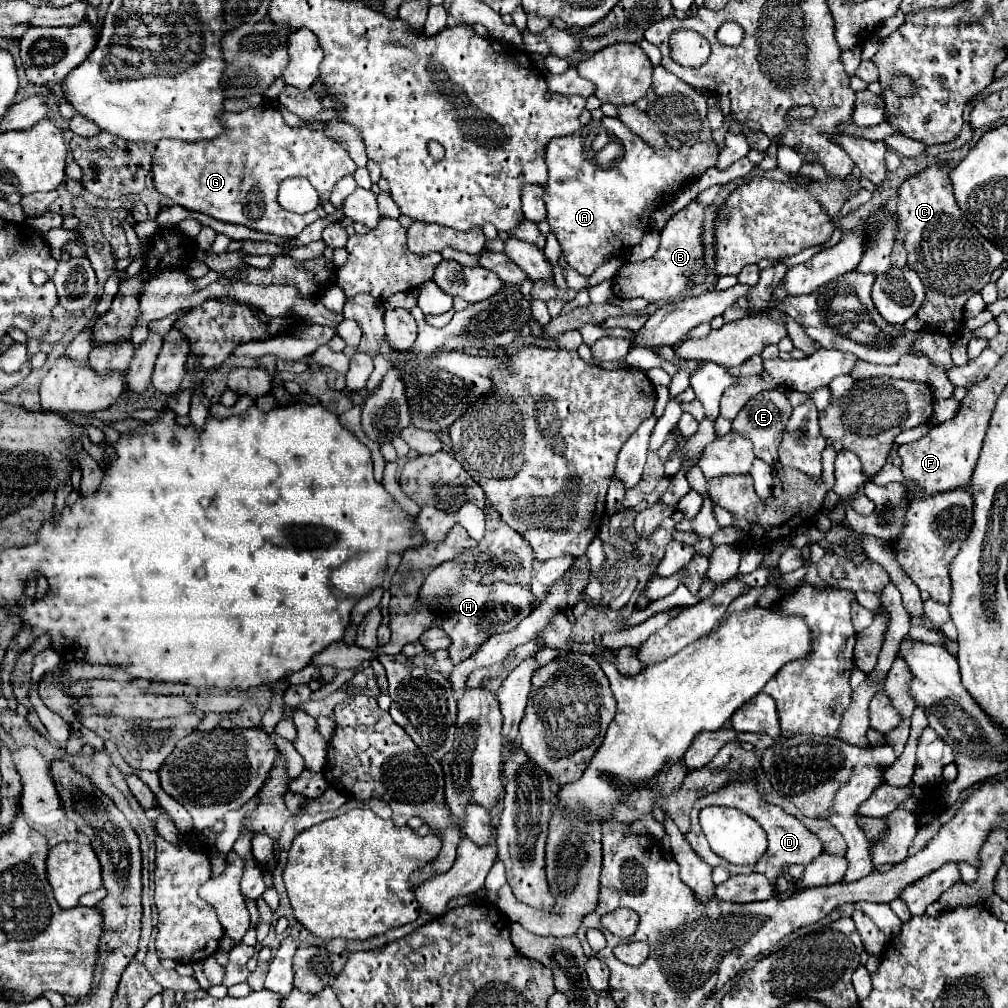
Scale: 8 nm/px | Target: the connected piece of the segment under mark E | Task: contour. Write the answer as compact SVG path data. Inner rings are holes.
M764 391L756 397L752 397L736 415L732 421L732 429L740 431L742 435L748 435L748 439L754 443L756 457L764 459L766 463L774 465L778 461L778 445L780 445L780 433L784 431L784 423L788 421L788 415L792 413L792 405L788 397L782 391Z

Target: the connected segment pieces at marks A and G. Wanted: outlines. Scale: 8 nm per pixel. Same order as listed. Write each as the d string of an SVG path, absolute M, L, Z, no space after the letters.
M602 117L600 121L590 121L582 125L572 135L556 137L548 143L546 163L548 163L548 183L544 185L544 203L546 203L546 219L550 223L550 231L556 233L570 267L574 267L580 275L590 277L604 261L614 255L622 255L628 247L640 243L642 235L648 229L650 213L664 203L668 197L686 189L692 181L700 179L706 169L716 167L720 149L710 139L704 143L682 145L680 149L672 149L670 145L662 149L650 147L642 137L628 131L616 117Z
M270 105L250 107L240 113L222 113L220 123L224 131L210 141L186 143L160 139L152 155L156 189L188 211L294 239L306 225L326 217L326 213L322 207L304 215L282 209L276 199L278 185L286 177L306 177L318 191L320 201L328 201L336 181L356 171L356 163L338 141L328 139L322 131L288 127L282 115Z

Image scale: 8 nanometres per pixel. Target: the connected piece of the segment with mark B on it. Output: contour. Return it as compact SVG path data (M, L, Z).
M692 201L682 211L672 215L660 233L662 235L660 247L654 253L654 257L622 265L612 277L612 293L620 299L642 297L648 303L656 303L656 301L674 301L680 295L688 295L688 291L702 285L706 281L706 271L702 261L702 241L700 241L704 211L706 205Z

